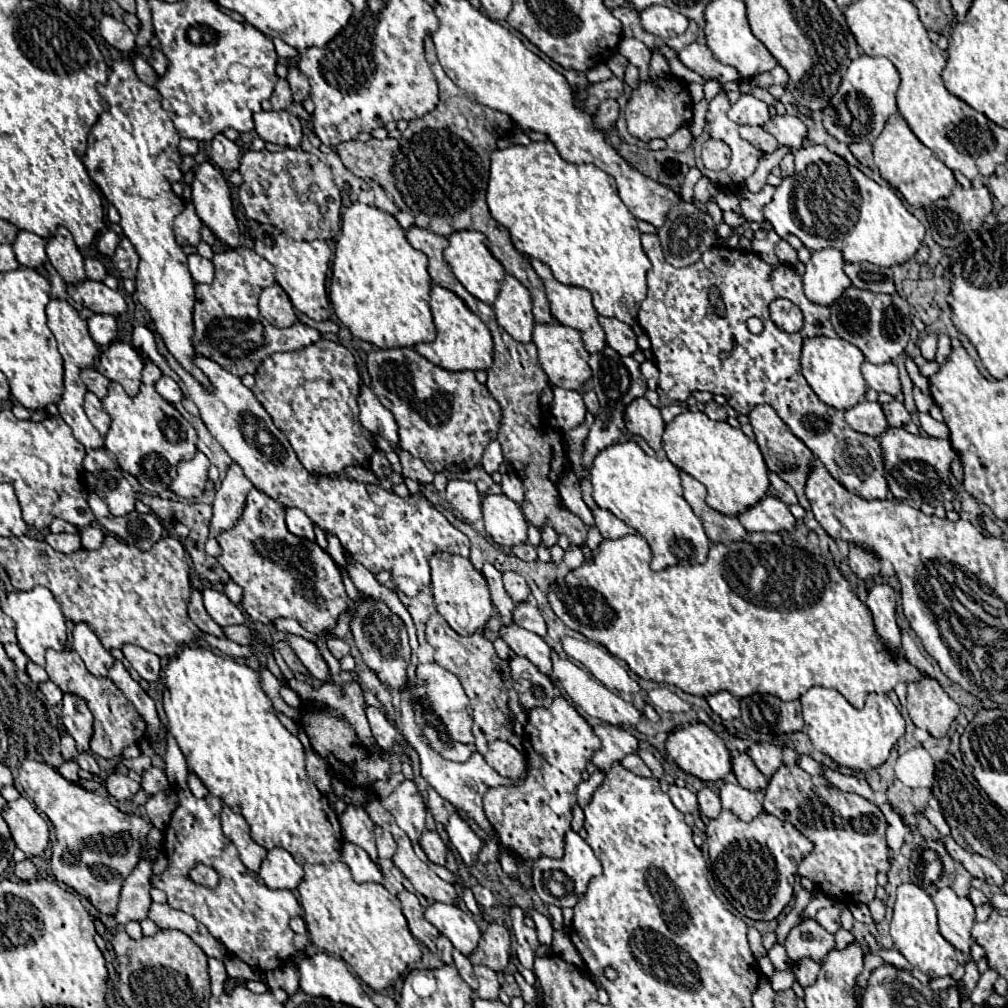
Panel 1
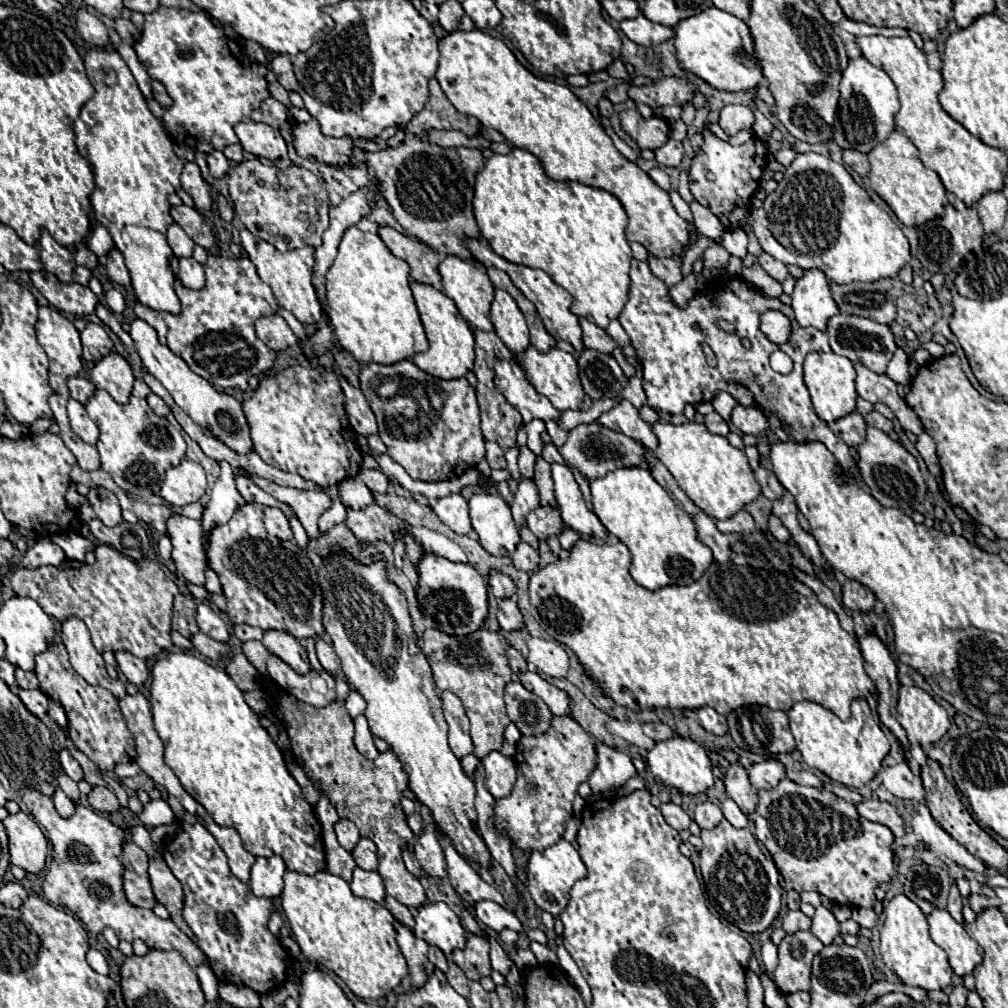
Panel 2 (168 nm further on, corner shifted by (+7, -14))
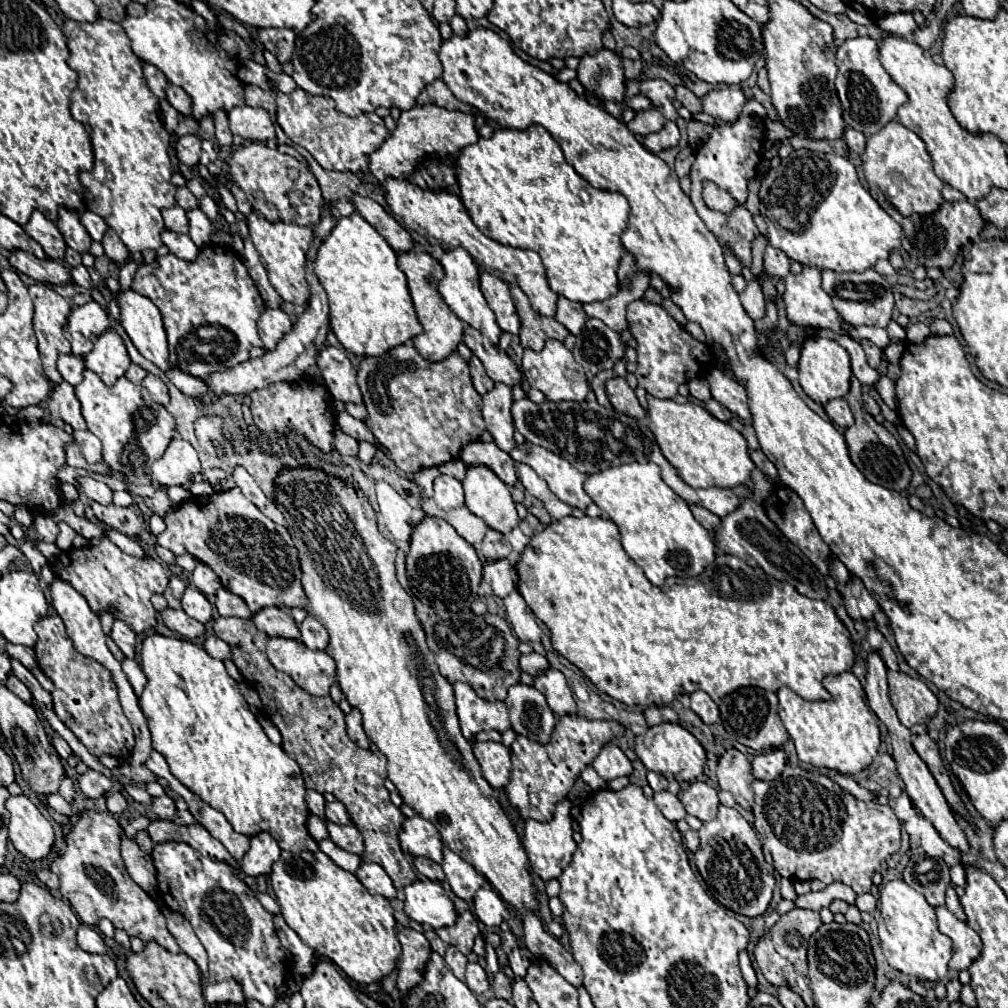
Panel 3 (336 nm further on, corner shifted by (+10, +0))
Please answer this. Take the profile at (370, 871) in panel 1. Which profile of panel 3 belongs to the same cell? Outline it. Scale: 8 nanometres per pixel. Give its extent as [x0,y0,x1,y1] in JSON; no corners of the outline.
[355,862,397,900]

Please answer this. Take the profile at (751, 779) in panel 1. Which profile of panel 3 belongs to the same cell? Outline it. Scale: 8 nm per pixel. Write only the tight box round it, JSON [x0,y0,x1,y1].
[717,748,755,810]

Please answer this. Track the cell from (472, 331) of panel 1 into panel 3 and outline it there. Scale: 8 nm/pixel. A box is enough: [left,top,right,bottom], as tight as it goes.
[397,250,463,362]

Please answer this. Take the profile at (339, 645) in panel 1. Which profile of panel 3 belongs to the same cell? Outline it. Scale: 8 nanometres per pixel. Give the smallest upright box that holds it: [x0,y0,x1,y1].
[299,614,329,650]

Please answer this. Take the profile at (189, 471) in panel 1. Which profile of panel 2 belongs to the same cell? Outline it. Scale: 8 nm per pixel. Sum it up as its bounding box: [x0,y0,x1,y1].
[160,460,206,508]

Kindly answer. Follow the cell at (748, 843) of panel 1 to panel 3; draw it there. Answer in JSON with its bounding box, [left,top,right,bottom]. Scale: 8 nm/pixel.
[695,806,775,916]

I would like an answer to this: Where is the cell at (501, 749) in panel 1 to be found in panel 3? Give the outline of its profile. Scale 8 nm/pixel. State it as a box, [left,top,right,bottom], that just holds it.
[473,742,511,788]

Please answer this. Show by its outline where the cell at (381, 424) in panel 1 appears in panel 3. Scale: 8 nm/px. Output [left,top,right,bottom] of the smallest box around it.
[317,346,363,404]

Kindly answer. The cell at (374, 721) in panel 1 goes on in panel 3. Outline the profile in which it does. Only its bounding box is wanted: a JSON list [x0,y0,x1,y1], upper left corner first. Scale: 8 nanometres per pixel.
[345,710,369,748]

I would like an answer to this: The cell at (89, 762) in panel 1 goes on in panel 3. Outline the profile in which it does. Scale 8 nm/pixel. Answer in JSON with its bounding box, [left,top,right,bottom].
[53,734,73,760]

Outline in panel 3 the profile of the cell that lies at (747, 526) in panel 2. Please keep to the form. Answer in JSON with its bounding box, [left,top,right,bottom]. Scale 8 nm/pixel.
[511,396,739,518]

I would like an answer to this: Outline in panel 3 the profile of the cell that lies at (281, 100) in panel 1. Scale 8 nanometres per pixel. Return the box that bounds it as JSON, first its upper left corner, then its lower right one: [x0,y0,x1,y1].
[244,86,275,118]

